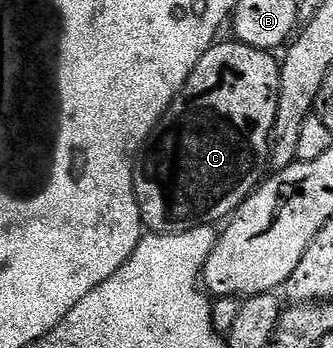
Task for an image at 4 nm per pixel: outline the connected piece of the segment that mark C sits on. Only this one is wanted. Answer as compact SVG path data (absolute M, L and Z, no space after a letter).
M219 40L208 48L208 52L204 52L204 56L200 56L192 76L188 76L185 88L178 94L177 101L173 106L166 109L166 115L154 127L154 132L145 143L134 168L134 195L142 213L142 225L147 231L155 234L175 234L176 232L188 232L197 226L214 226L218 224L221 218L223 220L229 219L238 209L238 206L261 186L264 175L267 173L265 170L268 170L272 135L278 119L278 97L280 96L282 67L279 59L273 57L275 55L269 50L257 50L237 40L230 40L230 42Z

